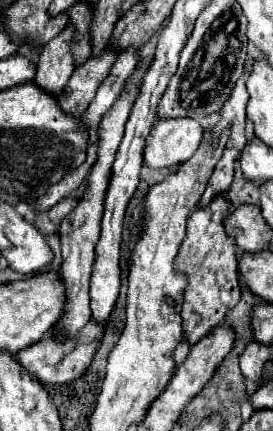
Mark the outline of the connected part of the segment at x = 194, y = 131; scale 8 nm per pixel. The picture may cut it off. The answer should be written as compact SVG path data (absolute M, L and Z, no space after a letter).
M167 118L153 126L145 144L145 164L169 168L189 160L203 140L203 128L193 118Z

